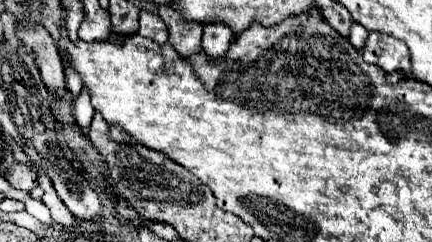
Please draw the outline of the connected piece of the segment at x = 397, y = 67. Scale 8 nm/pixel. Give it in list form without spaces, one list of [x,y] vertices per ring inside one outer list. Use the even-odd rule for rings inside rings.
[[[370,32],[368,40],[366,40],[366,46],[362,50],[362,56],[364,56],[366,62],[376,64],[378,68],[386,70],[386,74],[400,72],[404,80],[414,78],[412,76],[412,66],[410,66],[408,46],[402,40],[390,38],[386,34]]]

